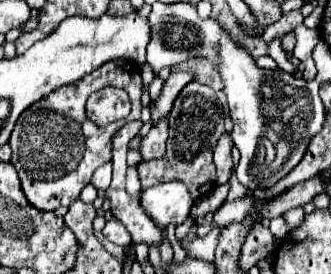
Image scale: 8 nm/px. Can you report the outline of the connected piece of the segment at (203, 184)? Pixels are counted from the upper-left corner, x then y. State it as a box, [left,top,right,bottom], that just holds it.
[138,80,224,200]

